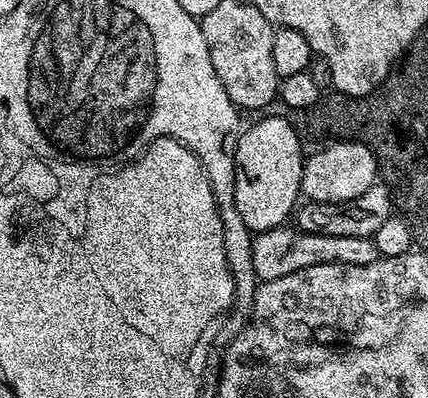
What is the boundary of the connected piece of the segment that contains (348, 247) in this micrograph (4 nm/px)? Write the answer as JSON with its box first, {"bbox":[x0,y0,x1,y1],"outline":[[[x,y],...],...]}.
{"bbox":[252,225,382,283],"outline":[[[295,225],[275,227],[269,231],[253,234],[252,256],[257,280],[266,283],[286,277],[290,273],[298,273],[298,269],[310,269],[314,265],[330,265],[331,263],[370,265],[382,258],[375,238],[334,237],[330,233],[301,231]]]}

